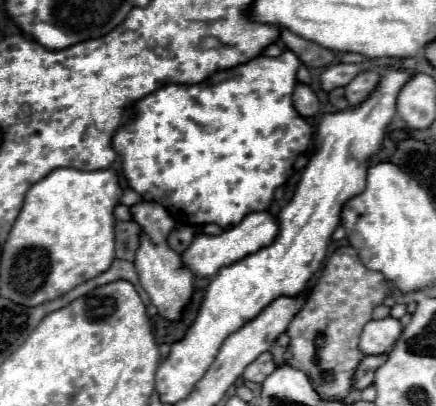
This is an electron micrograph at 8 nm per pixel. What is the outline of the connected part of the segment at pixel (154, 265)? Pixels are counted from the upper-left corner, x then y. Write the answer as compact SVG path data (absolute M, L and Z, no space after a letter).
M156 202L134 204L130 206L130 214L132 214L132 220L138 222L142 228L140 246L136 250L136 260L134 260L140 276L140 286L146 290L152 304L158 308L160 316L168 320L180 320L182 308L188 304L192 296L194 276L188 270L188 266L184 266L182 256L168 246L168 234L174 228L174 218L168 214L168 210L164 210L164 206Z

